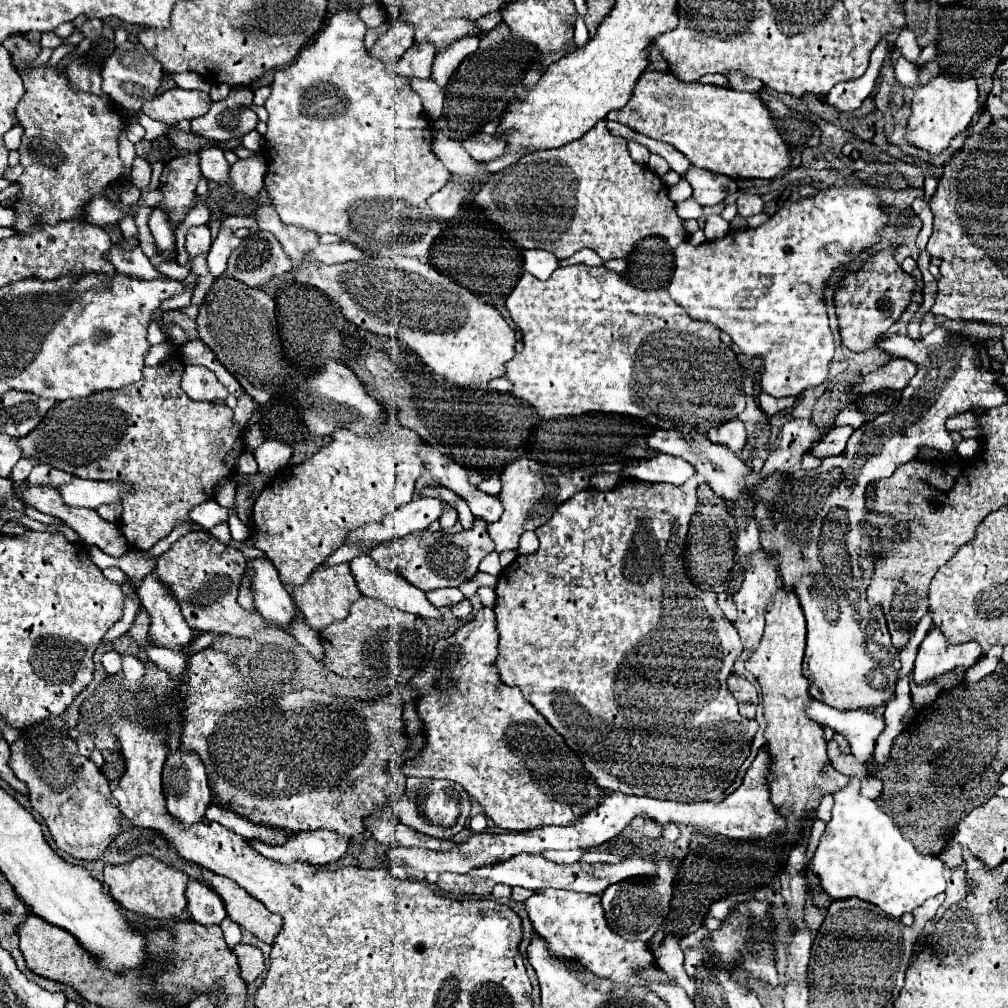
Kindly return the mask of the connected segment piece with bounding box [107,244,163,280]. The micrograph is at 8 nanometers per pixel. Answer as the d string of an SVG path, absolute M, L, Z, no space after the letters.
M115 244L107 252L107 260L121 274L129 274L129 276L135 276L135 278L141 278L141 280L163 278L163 274L159 274L155 270L155 266L149 262L149 258L143 254L143 250L137 248L137 246L135 248L119 248Z

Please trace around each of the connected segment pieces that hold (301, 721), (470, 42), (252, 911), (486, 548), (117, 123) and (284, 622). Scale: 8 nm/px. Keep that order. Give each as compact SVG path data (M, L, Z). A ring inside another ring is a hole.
M205 648L187 660L187 678L179 686L179 700L183 704L183 736L179 748L183 752L195 752L201 762L205 764L207 778L209 778L209 788L215 796L215 802L229 810L235 812L239 818L253 822L253 824L263 824L263 826L273 826L285 832L303 832L303 830L335 830L349 840L355 840L363 832L363 816L381 816L387 800L397 792L397 784L393 776L389 774L389 762L397 756L401 756L409 748L407 740L407 730L403 722L403 698L397 690L393 690L387 696L379 696L377 700L359 700L359 698L339 698L315 690L295 690L295 692L275 692L271 696L265 696L261 692L243 692L243 680L239 680L237 666L229 660L227 654L217 652L213 648Z
M465 36L457 42L453 42L445 52L439 52L435 56L435 64L433 64L433 70L431 70L431 78L441 86L445 88L451 74L457 70L457 66L463 62L463 58L471 52L475 52L479 46L479 38L475 36Z
M201 868L203 880L207 886L211 886L213 892L219 894L227 908L227 918L231 918L235 924L257 936L261 942L273 944L275 934L281 930L281 916L269 912L259 900L255 900L251 894L247 894L243 888L239 888L233 880L227 880L225 876L217 876L205 868Z
M475 518L473 528L463 530L459 534L415 532L401 540L379 544L375 550L369 552L369 556L381 568L395 572L397 576L403 576L409 584L417 586L423 592L429 592L435 588L447 588L447 586L461 586L465 580L469 580L477 572L479 562L495 548L485 528L487 528L487 522L481 518Z
M11 36L2 45L11 52L13 64L25 82L25 96L17 106L17 122L23 126L23 138L19 146L21 166L25 168L23 174L17 178L19 184L19 200L15 204L17 224L11 228L15 234L29 234L43 224L57 224L61 220L77 220L83 222L85 206L95 196L105 196L109 184L123 180L125 166L119 158L119 130L121 130L121 116L109 106L107 100L89 92L73 92L67 86L67 76L59 74L55 68L47 68L45 64L39 68L21 68L21 62L31 62L39 52L39 42L27 42L23 36ZM25 218L29 218L29 226L25 226Z
M269 558L249 560L247 570L241 578L241 586L245 586L245 582L249 582L249 588L255 594L253 596L255 610L263 618L277 622L283 630L287 630L297 614L297 608L293 604L291 594L281 584L279 574L271 560Z

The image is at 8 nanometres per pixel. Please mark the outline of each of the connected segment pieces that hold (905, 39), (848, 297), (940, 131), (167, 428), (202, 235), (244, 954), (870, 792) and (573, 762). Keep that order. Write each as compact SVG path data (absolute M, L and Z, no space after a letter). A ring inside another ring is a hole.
M901 30L895 46L901 50L901 54L903 54L909 62L915 62L915 60L919 58L919 54L921 54L921 48L919 48L919 44L917 44L917 38L911 34L911 30Z
M889 250L875 254L869 262L865 262L863 270L847 274L841 288L835 294L841 344L853 352L865 352L869 348L875 348L877 342L883 338L883 334L905 312L913 288L915 280L897 266L895 254Z
M937 76L915 90L911 98L911 116L907 120L907 144L927 150L937 156L949 148L949 142L967 130L971 118L979 112L979 90L975 80L957 80L949 76Z
M175 358L175 366L173 360L167 360L155 368L145 368L143 378L129 388L57 402L31 434L17 438L23 458L31 458L37 464L49 464L79 478L119 480L131 484L133 490L123 496L123 516L119 526L127 544L137 550L151 550L175 528L175 524L191 522L191 506L211 500L213 486L219 480L233 476L235 460L245 452L243 430L231 424L233 410L225 404L219 406L191 400L179 386L181 374L183 364Z
M193 226L187 232L185 248L187 248L187 254L191 258L199 256L199 254L207 254L209 248L211 248L211 232L209 232L209 228L207 226Z
M237 944L233 948L233 952L237 956L241 978L247 984L251 984L253 980L257 980L263 974L263 970L265 970L265 958L263 958L259 948L255 948L251 944Z
M866 776L860 784L860 793L861 795L876 800L881 794L882 782L878 778L873 776Z
M493 608L479 610L477 616L467 626L461 626L449 640L437 640L431 660L427 660L425 668L411 680L417 690L425 692L417 710L427 726L427 744L417 758L403 764L403 774L447 778L461 784L469 796L479 800L485 814L501 830L517 832L549 824L573 824L599 804L601 788L595 786L581 760L567 748L563 738L551 730L549 722L523 698L523 694L501 682L493 666L497 658L497 640L499 632L495 628Z

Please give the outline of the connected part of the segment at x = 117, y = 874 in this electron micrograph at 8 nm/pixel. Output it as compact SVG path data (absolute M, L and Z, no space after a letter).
M139 856L131 860L129 864L119 866L107 866L105 868L105 884L109 886L111 896L129 912L137 912L145 918L155 920L167 920L177 918L185 910L185 886L189 876L185 876L181 870L167 866L159 862L153 856Z

